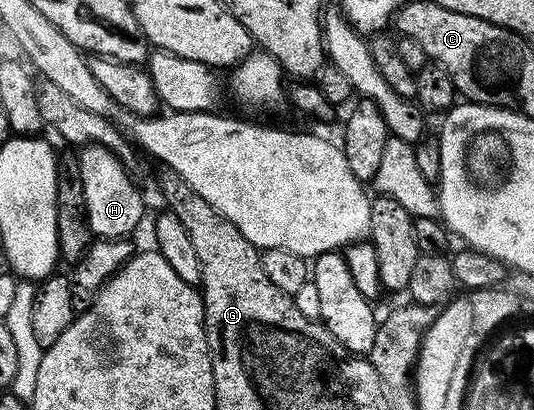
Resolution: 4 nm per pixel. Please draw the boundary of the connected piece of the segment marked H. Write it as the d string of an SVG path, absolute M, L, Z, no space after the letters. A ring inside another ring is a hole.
M85 145L78 152L82 170L82 187L86 190L86 214L93 237L128 238L144 216L144 196L128 176L122 162L104 146Z

